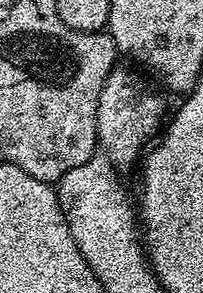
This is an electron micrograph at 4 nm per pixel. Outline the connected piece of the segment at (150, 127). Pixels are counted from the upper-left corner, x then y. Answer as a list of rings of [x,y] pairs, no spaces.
[[[135,68],[132,69],[112,69],[98,99],[96,140],[102,153],[109,157],[105,158],[117,170],[130,168],[136,160],[137,164],[166,121],[163,99],[135,73]]]

